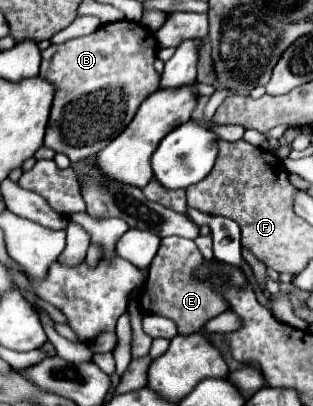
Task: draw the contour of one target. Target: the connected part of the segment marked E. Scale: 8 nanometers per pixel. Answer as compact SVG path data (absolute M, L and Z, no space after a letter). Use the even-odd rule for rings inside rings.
M164 237L150 265L150 275L138 295L140 311L144 315L154 313L154 315L162 315L162 317L176 321L180 335L190 335L190 333L200 331L212 317L228 309L228 301L224 299L220 291L212 289L208 281L194 279L196 269L206 263L208 261L200 255L194 241L182 239L182 237Z

